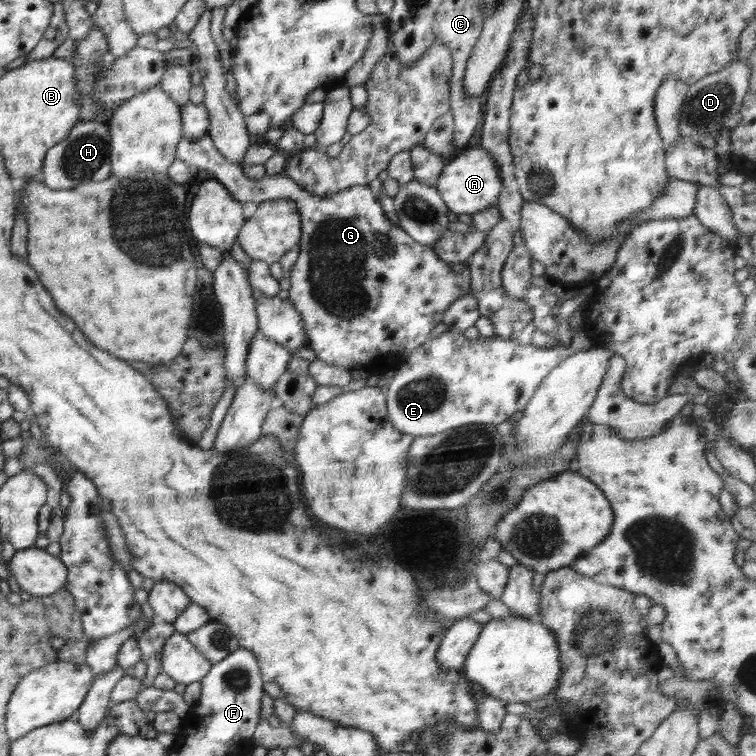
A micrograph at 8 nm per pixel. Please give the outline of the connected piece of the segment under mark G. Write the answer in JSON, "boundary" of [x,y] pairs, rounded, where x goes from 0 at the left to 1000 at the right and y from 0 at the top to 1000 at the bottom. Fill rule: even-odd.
{"boundary":[[[275,180],[265,184],[238,184],[238,187],[235,187],[235,193],[233,194],[233,210],[246,214],[246,217],[261,220],[263,224],[272,224],[282,228],[283,235],[302,250],[302,254],[310,263],[317,267],[339,267],[339,270],[344,271],[347,267],[370,265],[370,262],[378,262],[378,265],[389,267],[390,275],[394,278],[399,302],[394,324],[397,336],[394,343],[392,343],[389,352],[386,352],[385,362],[382,365],[385,378],[381,394],[386,398],[386,403],[392,406],[394,414],[397,414],[397,419],[399,419],[399,425],[402,425],[402,440],[405,440],[405,450],[409,452],[409,460],[418,467],[419,475],[422,476],[431,478],[459,489],[483,487],[487,488],[491,495],[507,495],[513,492],[513,489],[522,489],[529,481],[537,478],[536,475],[553,460],[558,452],[562,452],[569,443],[569,437],[585,426],[585,415],[593,410],[593,405],[595,405],[601,397],[606,397],[608,392],[614,392],[614,389],[623,386],[623,358],[620,351],[616,348],[593,348],[587,345],[587,343],[582,343],[570,325],[562,325],[561,323],[549,320],[537,310],[537,307],[534,307],[534,304],[530,304],[528,299],[519,296],[511,287],[508,275],[503,271],[501,263],[495,258],[495,254],[492,254],[488,245],[464,246],[437,261],[419,261],[399,250],[392,239],[386,238],[385,234],[381,234],[380,231],[374,231],[374,229],[362,233],[352,231],[349,235],[344,235],[344,238],[336,238],[328,235],[321,229],[320,221],[300,212],[300,209],[284,196],[282,185]]]}

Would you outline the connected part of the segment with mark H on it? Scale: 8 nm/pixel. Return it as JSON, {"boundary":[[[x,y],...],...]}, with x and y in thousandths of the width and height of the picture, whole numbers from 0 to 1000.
{"boundary":[[[132,157],[101,163],[82,188],[61,201],[52,235],[69,251],[87,251],[108,242],[140,238],[146,234],[146,188],[143,163]]]}

